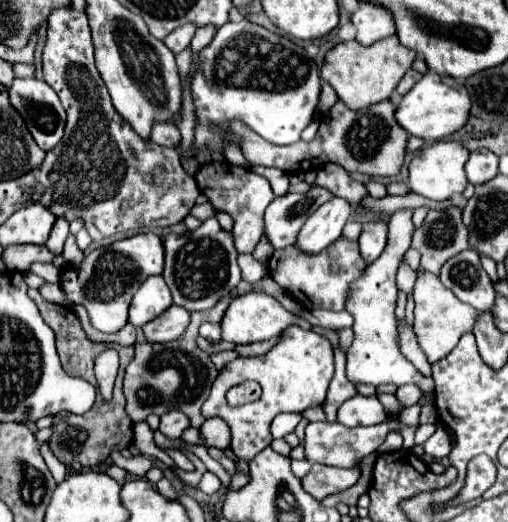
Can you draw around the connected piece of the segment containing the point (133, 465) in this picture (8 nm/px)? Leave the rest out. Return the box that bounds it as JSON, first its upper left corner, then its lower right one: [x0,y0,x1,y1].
[111,452,153,478]

